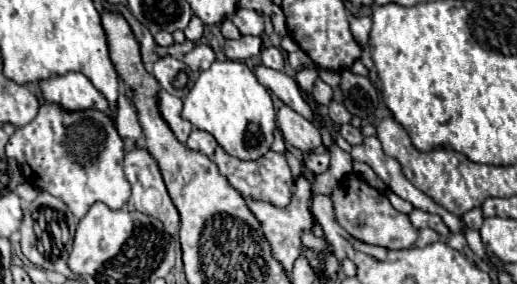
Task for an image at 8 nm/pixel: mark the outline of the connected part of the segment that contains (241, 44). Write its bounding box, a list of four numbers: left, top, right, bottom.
[225,36,261,60]

